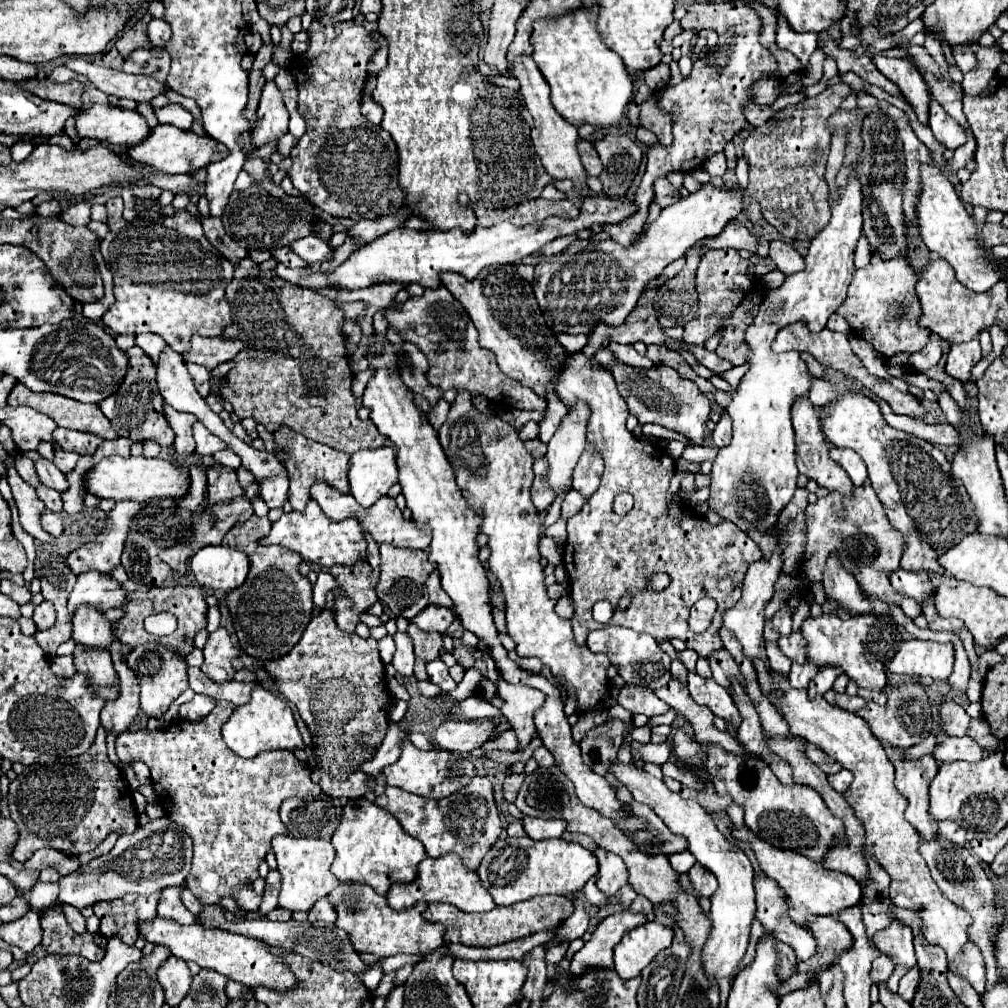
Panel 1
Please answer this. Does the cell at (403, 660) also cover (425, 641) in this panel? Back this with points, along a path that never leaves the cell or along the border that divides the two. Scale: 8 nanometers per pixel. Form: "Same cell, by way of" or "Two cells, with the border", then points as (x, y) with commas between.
Two cells, with the border (407, 633), (408, 636), (410, 636), (410, 638), (412, 639), (414, 655), (417, 659)

